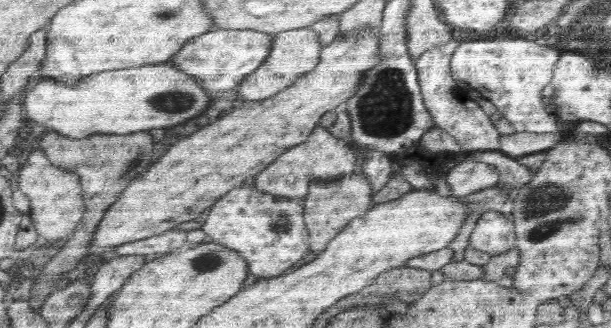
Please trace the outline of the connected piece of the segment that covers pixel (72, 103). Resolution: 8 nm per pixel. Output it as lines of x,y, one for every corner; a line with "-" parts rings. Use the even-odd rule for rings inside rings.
154,63
128,70
111,70
81,78
78,86
62,86
54,80
36,78
36,84
23,98
26,118
66,138
80,140
90,134
117,134
149,131
152,128
182,126
198,116
212,97
199,83
175,66

